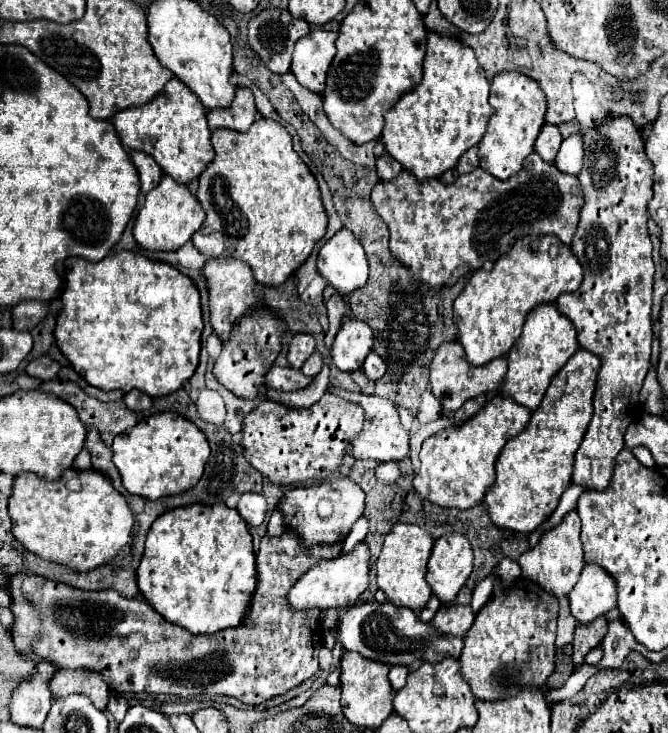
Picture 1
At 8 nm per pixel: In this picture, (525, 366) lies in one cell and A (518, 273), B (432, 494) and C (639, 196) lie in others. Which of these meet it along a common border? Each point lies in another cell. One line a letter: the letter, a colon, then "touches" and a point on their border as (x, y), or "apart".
A: touches (524, 322)
B: touches (515, 400)
C: touches (571, 323)

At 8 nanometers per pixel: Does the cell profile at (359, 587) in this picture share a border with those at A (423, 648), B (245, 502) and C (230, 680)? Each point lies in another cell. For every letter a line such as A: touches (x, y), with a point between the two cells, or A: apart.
A: touches (349, 606)
B: apart
C: touches (293, 585)

